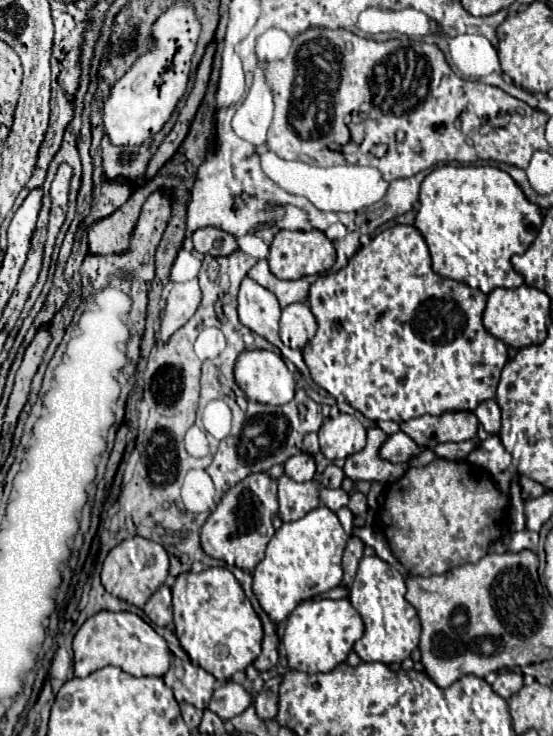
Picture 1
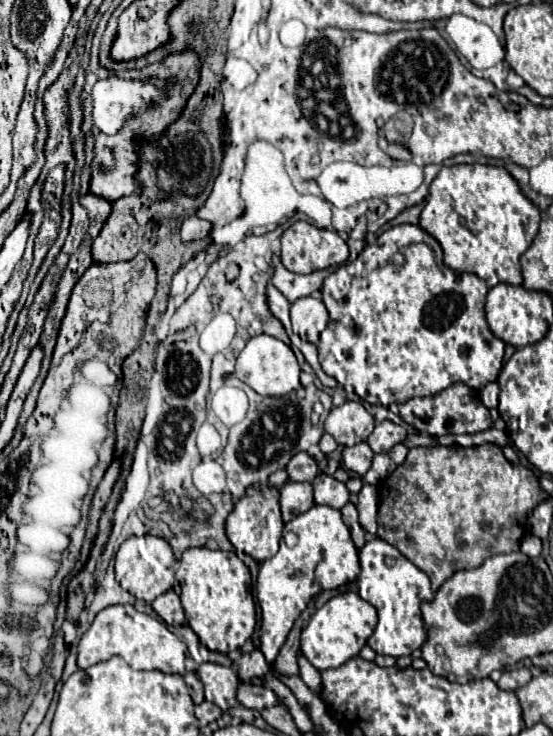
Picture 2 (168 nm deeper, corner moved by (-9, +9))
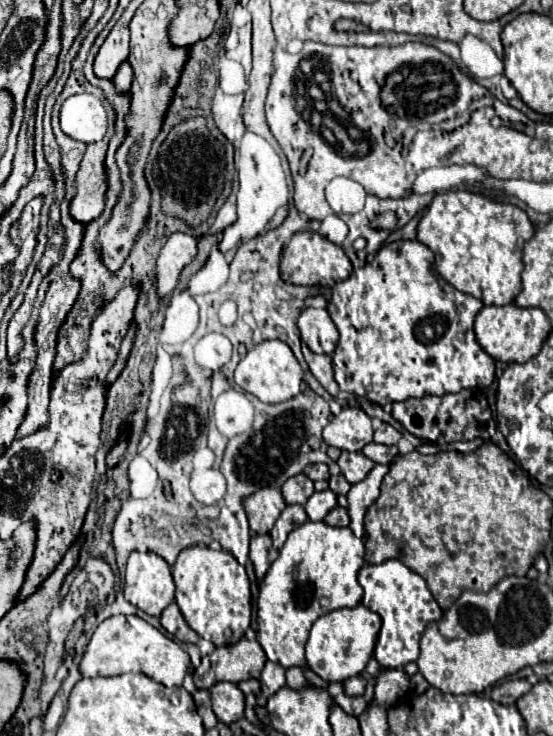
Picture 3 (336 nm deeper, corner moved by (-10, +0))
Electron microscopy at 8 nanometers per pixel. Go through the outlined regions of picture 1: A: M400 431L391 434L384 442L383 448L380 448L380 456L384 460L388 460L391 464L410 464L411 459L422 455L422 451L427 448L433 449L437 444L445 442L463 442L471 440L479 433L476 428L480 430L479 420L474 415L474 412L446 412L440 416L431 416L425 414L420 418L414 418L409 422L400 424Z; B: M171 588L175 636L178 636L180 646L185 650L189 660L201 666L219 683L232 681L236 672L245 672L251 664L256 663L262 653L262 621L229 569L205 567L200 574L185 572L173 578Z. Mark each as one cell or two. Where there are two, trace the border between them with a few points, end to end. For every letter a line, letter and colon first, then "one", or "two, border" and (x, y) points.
A: two, border (400, 431), (409, 435), (425, 448)
B: one

